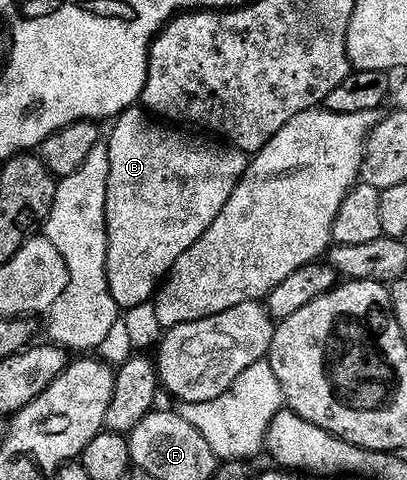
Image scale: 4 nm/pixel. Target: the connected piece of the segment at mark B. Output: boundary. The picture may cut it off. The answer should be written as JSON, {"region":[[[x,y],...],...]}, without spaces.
{"region":[[[143,106],[131,107],[116,116],[112,136],[106,139],[110,157],[106,273],[110,293],[122,309],[140,307],[155,296],[178,257],[193,247],[226,209],[226,201],[250,162],[245,152],[231,145],[211,147],[183,135],[183,130],[151,121],[156,122]]]}

